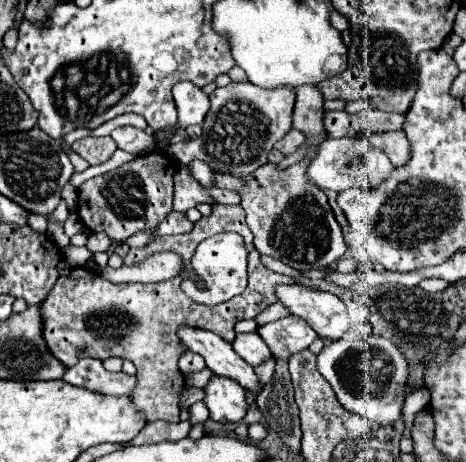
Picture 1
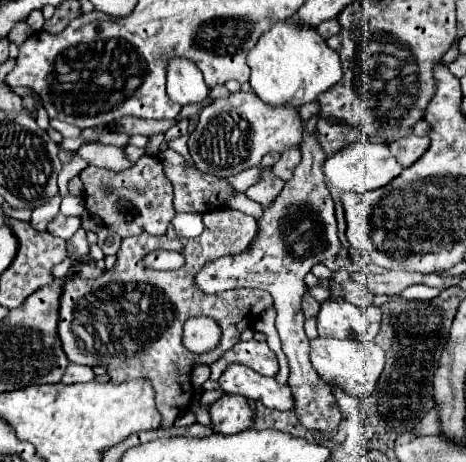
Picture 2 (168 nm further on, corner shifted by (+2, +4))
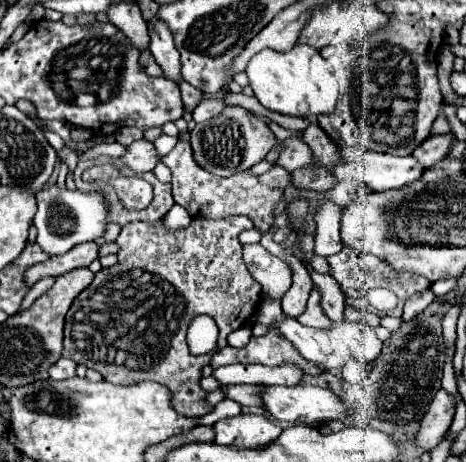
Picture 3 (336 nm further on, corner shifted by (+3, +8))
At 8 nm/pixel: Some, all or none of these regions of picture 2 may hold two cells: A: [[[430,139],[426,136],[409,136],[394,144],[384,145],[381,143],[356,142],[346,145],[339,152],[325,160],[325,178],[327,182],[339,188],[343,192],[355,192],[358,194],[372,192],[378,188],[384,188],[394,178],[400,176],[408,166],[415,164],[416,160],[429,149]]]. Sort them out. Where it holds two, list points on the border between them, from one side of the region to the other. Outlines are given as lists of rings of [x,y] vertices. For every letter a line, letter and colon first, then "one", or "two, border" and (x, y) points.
A: two, border (388, 145), (388, 150), (403, 169)

